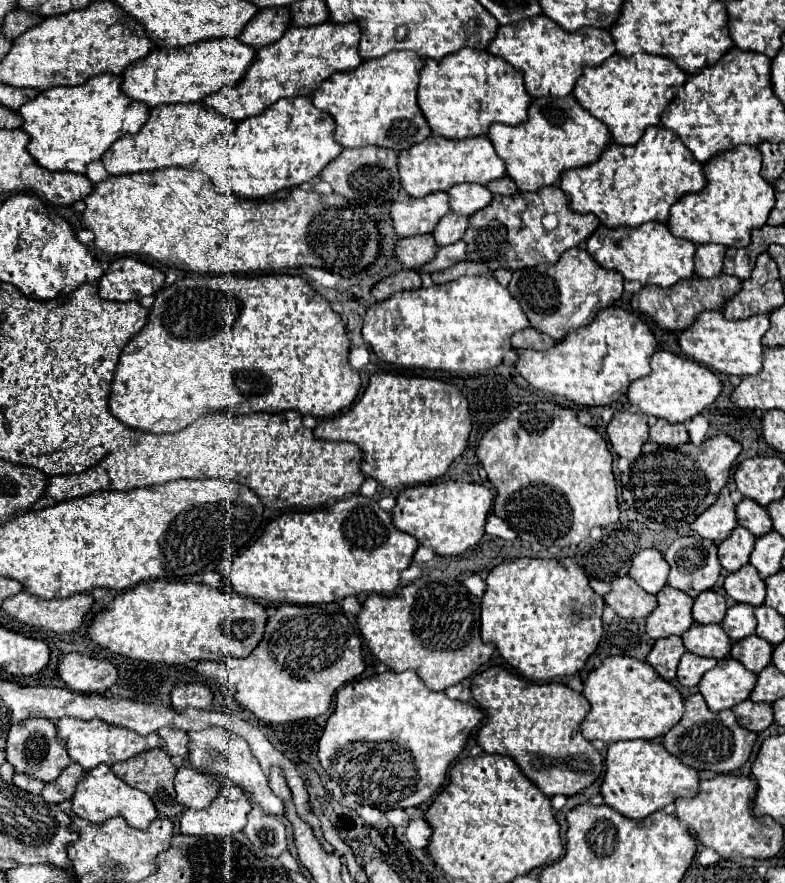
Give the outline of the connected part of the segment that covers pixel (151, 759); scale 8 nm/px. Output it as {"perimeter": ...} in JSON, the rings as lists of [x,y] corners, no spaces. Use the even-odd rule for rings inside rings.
{"perimeter":[[[165,750],[145,752],[137,760],[127,760],[125,764],[113,764],[111,770],[129,786],[149,794],[159,814],[173,818],[185,808],[179,806],[173,790],[173,778],[177,768]]]}

